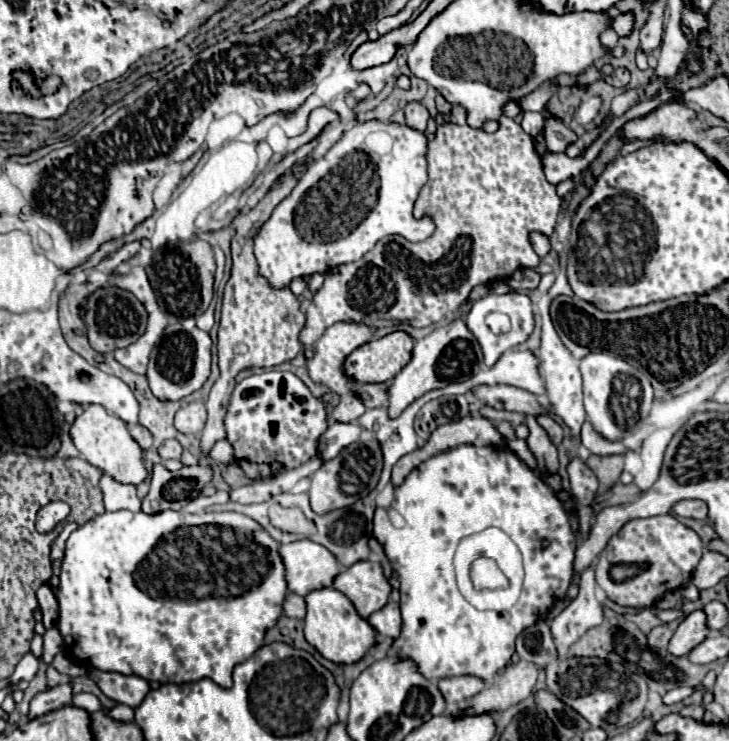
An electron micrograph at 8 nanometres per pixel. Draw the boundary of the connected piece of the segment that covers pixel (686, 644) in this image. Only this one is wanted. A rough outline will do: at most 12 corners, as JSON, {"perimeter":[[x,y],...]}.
{"perimeter":[[703,610],[687,614],[677,626],[669,652],[689,654],[709,634]]}

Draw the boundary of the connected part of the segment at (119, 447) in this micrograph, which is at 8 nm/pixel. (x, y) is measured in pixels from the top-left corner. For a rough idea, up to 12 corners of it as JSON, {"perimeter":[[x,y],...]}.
{"perimeter":[[85,404],[69,434],[117,482],[145,480],[143,452],[121,418]]}

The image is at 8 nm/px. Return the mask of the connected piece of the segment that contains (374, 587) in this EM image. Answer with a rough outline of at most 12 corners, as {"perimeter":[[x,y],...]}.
{"perimeter":[[361,560],[333,588],[361,618],[381,610],[391,592],[381,564]]}

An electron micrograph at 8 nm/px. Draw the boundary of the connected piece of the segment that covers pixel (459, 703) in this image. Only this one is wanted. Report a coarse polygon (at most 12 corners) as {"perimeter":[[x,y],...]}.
{"perimeter":[[453,676],[437,682],[447,714],[464,707],[483,690],[475,676]]}

